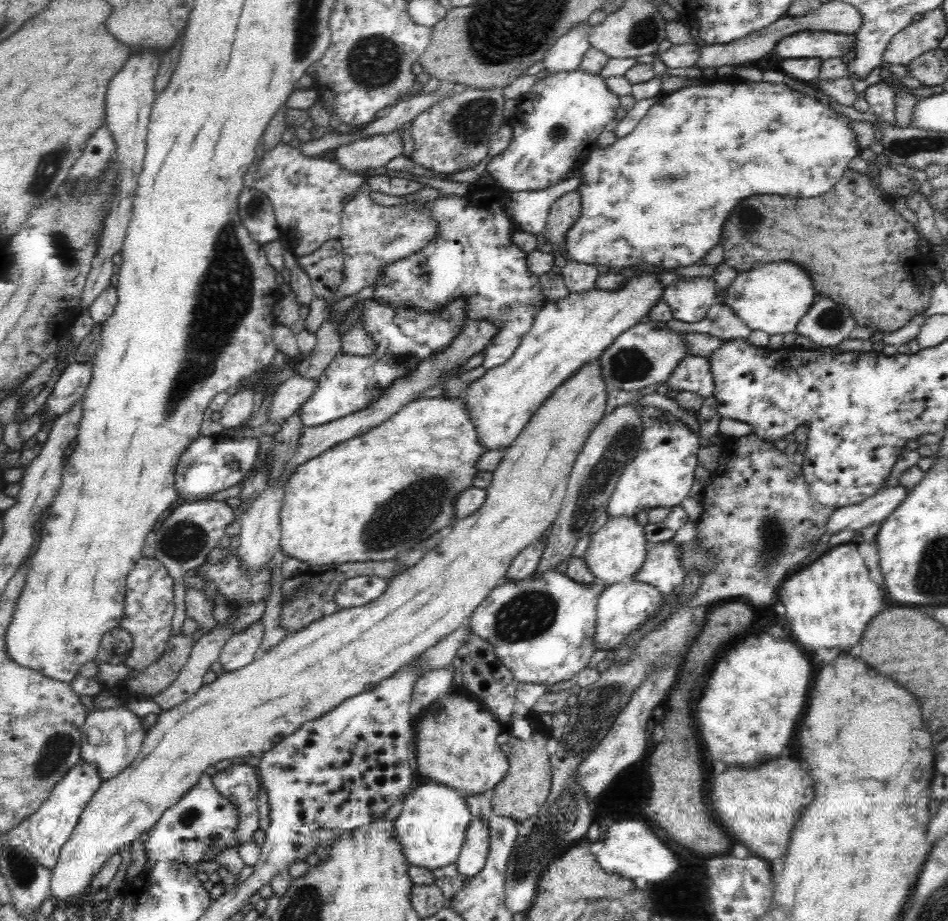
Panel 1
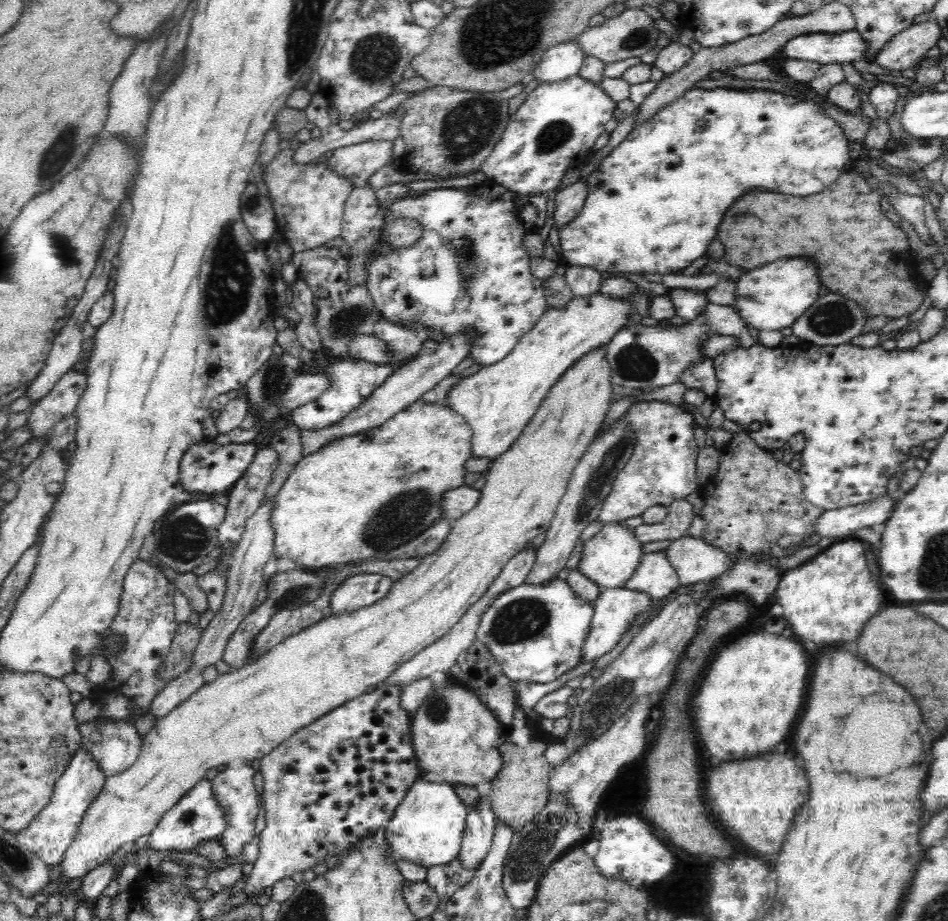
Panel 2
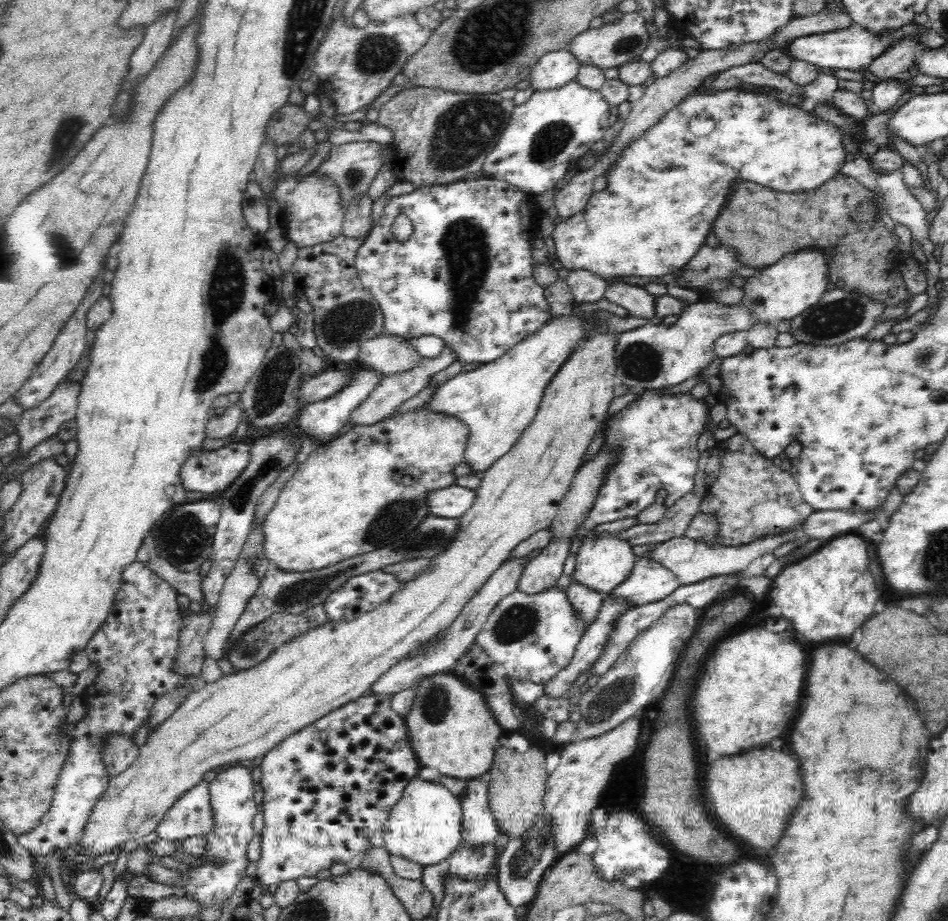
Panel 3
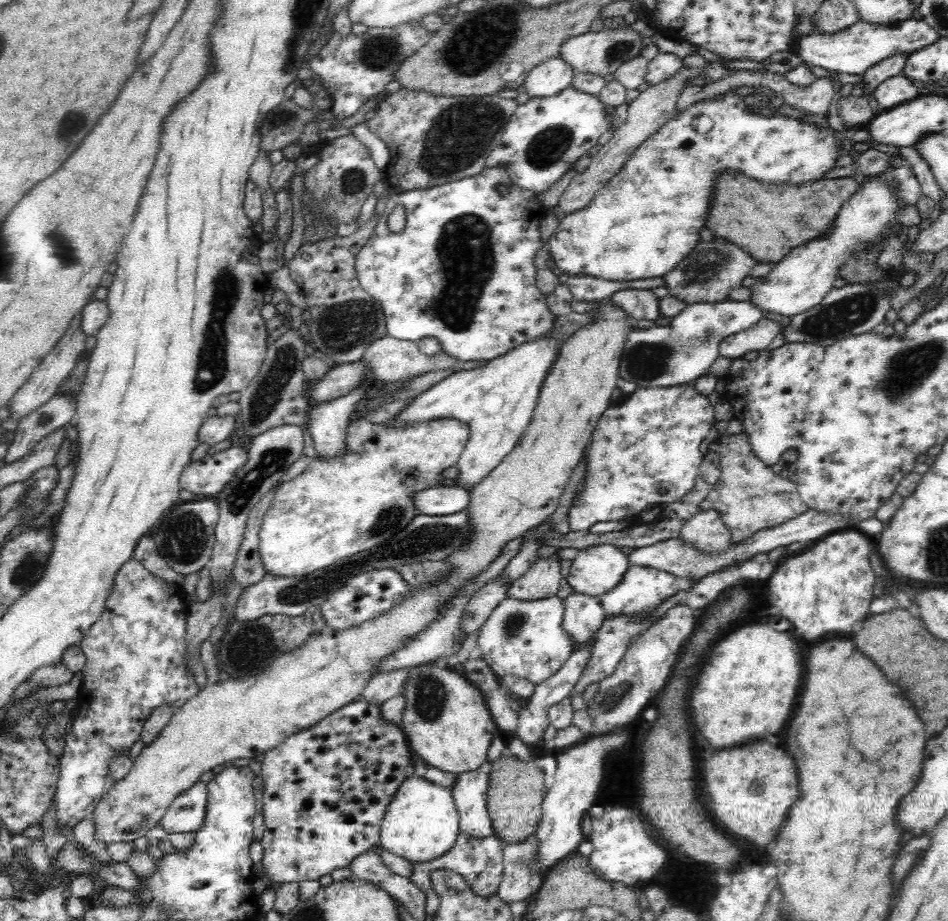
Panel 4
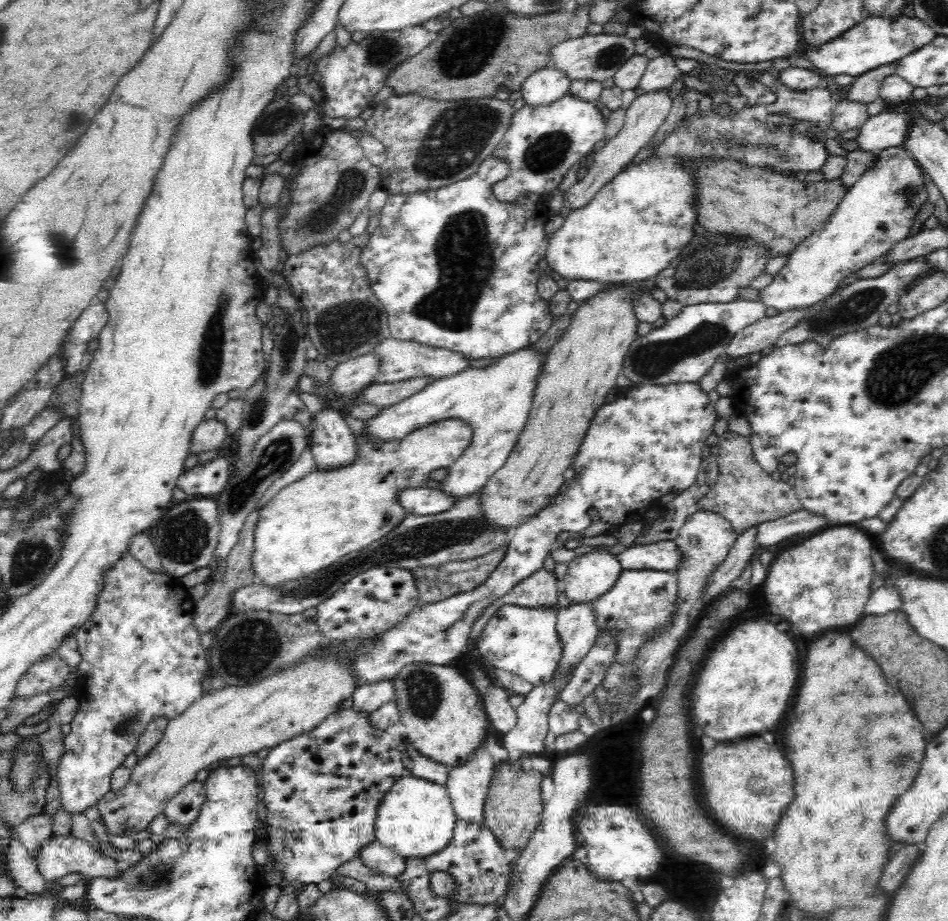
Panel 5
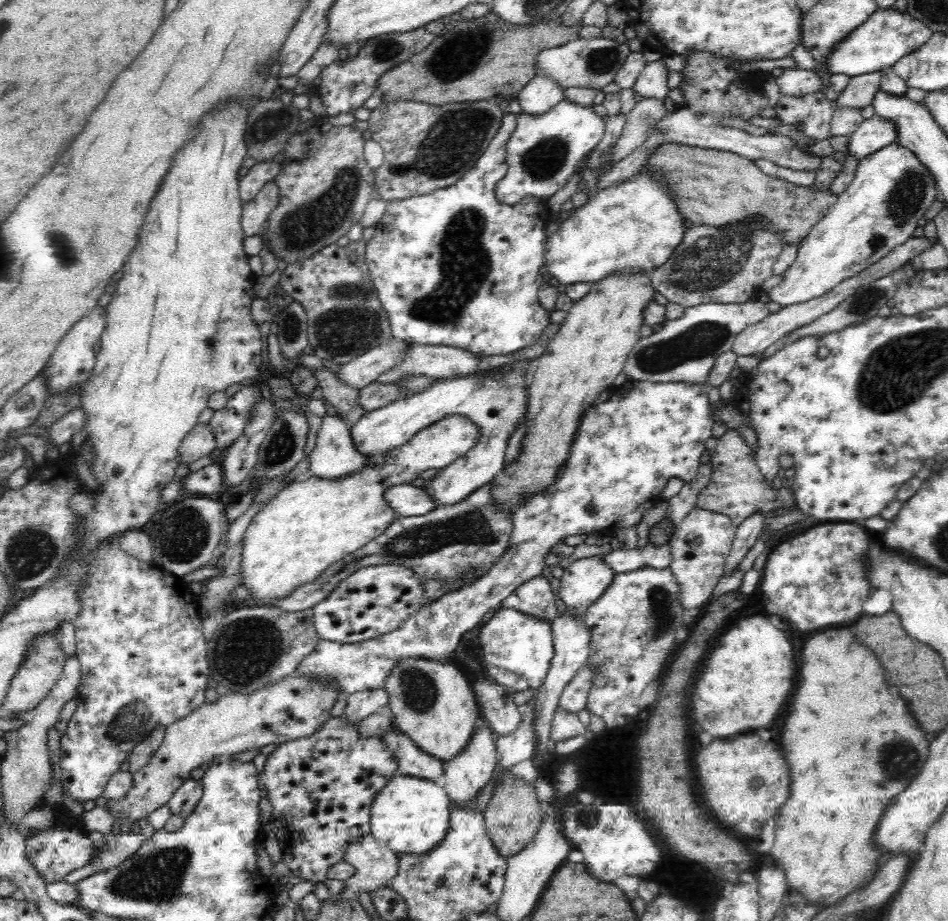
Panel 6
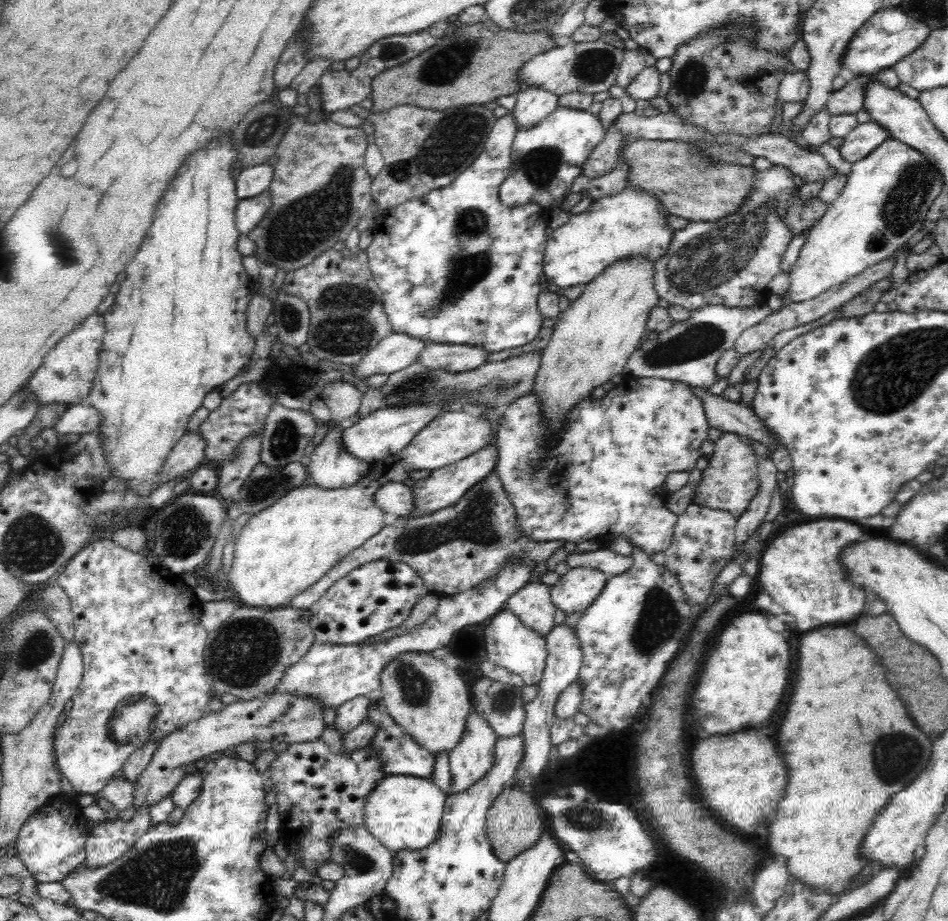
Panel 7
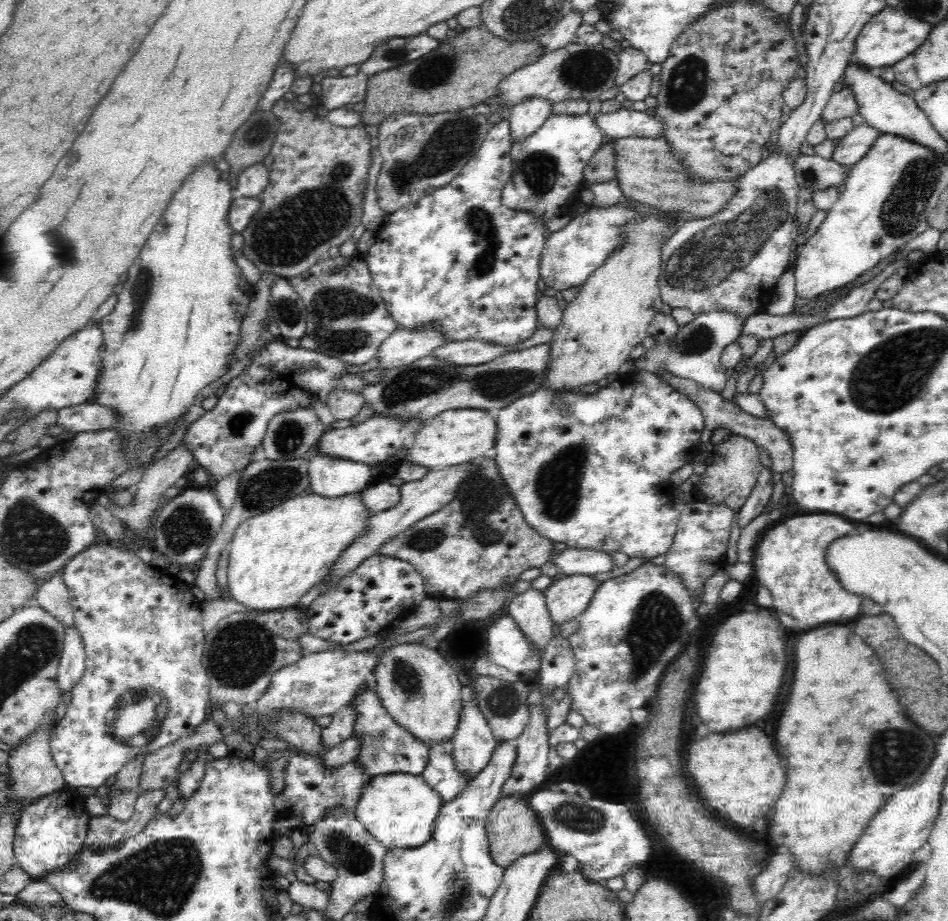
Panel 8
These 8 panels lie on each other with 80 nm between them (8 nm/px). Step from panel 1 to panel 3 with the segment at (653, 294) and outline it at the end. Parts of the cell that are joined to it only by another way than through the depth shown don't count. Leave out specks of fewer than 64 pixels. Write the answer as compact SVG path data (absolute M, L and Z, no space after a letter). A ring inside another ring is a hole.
M573 313L552 317L537 333L526 337L496 360L452 376L416 408L448 415L467 424L469 438L462 461L470 468L470 474L485 473L512 450L535 418L546 384L558 372L558 366L562 366L586 334L598 330L594 322L582 323Z

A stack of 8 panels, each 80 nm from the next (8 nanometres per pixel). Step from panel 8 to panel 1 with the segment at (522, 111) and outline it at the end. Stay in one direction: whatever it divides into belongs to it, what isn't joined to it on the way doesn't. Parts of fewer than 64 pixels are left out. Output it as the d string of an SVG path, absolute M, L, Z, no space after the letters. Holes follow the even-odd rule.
M587 23L572 27L546 51L541 61L546 76L556 76L562 72L568 74L578 70L584 54L589 49L588 28Z

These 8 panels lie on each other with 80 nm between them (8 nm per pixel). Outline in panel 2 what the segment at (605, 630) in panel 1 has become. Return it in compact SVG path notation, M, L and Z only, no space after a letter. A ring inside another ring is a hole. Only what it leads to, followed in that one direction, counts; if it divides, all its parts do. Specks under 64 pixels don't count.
M624 587L603 589L593 608L588 636L586 636L584 644L582 644L582 658L580 658L578 665L592 663L600 656L608 654L622 638L622 634L628 630L628 626L634 620L634 616L642 614L652 601L646 593L632 591Z

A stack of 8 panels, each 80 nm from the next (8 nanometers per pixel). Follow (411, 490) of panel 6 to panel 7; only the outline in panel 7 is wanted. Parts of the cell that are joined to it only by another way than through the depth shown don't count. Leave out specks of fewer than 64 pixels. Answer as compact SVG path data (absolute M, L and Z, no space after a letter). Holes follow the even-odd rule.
M388 482L376 490L374 503L389 516L389 522L394 523L398 516L404 516L414 508L414 497L410 497L410 494L409 486L401 482Z

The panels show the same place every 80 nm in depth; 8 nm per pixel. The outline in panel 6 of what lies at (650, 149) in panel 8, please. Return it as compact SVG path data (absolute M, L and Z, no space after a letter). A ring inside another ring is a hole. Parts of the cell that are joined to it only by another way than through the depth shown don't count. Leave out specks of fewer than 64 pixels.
M662 142L640 166L640 175L656 177L668 187L679 214L693 225L724 226L751 219L770 221L787 244L800 243L836 202L828 188L812 191L762 173L754 161L728 151Z

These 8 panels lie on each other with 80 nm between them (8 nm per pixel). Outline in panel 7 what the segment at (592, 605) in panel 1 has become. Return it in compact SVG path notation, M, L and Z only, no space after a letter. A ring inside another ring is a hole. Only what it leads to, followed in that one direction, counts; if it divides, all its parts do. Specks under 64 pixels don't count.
M502 610L492 617L482 634L490 661L521 676L525 686L540 682L546 658L546 643L540 633L524 626L512 611Z

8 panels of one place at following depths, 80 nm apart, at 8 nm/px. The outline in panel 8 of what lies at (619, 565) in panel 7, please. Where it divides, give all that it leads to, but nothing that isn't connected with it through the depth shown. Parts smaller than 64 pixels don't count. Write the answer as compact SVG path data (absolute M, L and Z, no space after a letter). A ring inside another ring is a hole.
M572 547L560 552L553 550L549 561L558 568L559 576L594 575L614 568L612 558L596 550L578 550Z

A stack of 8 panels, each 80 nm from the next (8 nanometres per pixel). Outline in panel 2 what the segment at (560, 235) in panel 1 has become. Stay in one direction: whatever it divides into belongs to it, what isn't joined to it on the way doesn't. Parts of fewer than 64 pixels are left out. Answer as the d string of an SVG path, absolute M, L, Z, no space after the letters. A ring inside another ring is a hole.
M579 178L574 183L559 190L555 196L554 223L556 226L569 224L580 214L587 196L587 178Z

